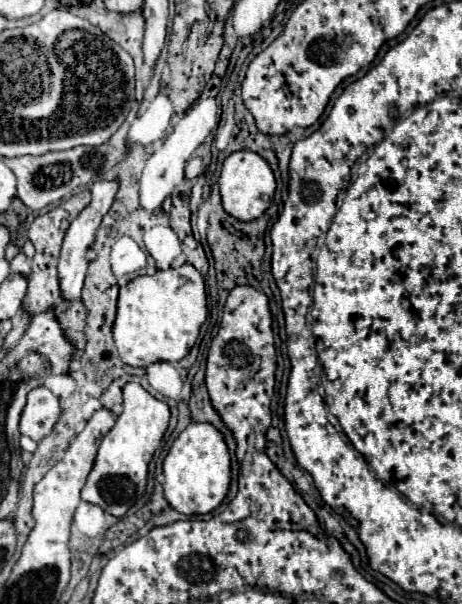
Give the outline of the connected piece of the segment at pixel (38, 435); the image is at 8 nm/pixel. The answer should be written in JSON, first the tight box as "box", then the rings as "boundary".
{"box":[19,387,59,441],"boundary":[[[37,387],[35,391],[31,391],[31,395],[27,395],[27,405],[21,413],[19,431],[33,441],[41,441],[53,431],[59,415],[59,399],[47,387]]]}

